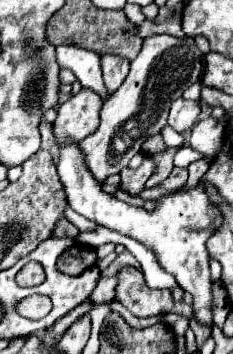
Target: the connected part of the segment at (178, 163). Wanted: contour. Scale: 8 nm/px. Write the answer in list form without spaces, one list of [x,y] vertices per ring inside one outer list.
[[[182,147],[174,156],[174,166],[175,167],[188,167],[192,162],[202,159],[204,156],[197,151],[194,151],[191,147]]]

